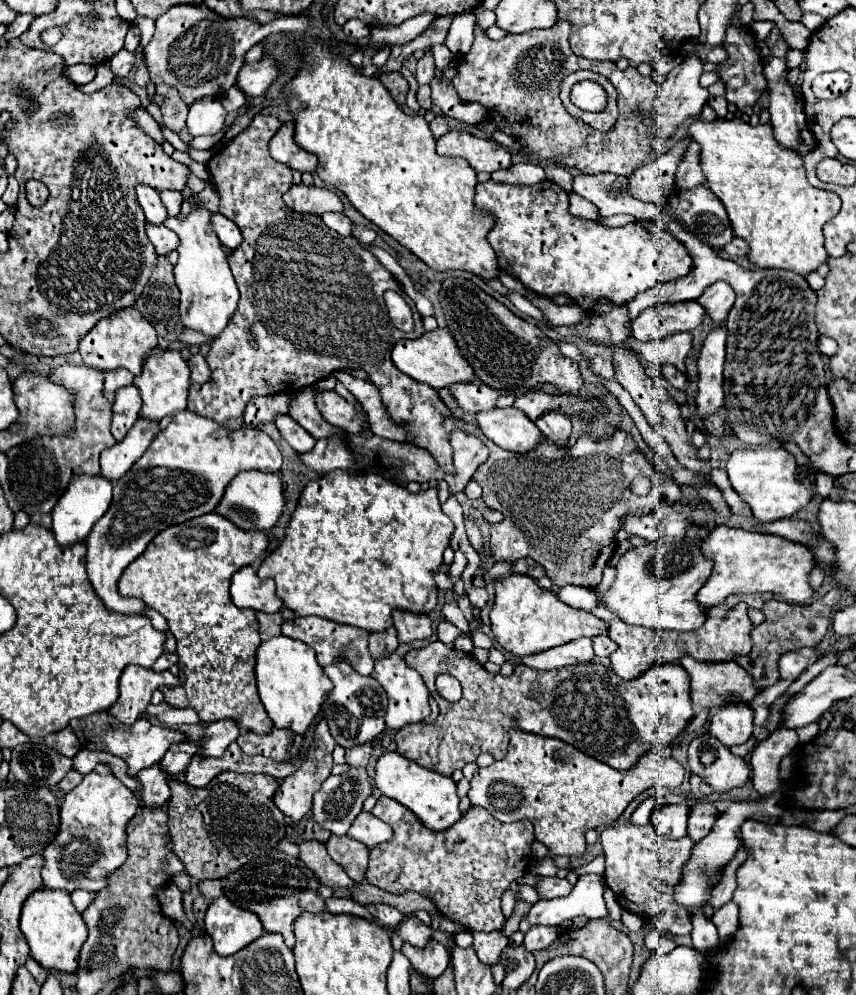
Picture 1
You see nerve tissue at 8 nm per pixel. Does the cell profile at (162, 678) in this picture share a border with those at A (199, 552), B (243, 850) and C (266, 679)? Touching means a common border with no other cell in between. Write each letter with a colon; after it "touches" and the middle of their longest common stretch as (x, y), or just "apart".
A: touches (172, 686)
B: apart
C: apart

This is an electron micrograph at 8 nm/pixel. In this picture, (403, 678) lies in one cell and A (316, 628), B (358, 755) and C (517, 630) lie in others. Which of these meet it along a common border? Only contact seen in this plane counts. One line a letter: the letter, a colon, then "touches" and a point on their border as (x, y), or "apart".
A: touches (373, 666)
B: apart
C: apart

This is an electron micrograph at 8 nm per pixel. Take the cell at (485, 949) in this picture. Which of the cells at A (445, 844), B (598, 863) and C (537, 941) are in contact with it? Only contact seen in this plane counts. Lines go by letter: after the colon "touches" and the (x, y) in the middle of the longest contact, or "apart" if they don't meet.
A: touches (485, 931)
B: apart
C: apart

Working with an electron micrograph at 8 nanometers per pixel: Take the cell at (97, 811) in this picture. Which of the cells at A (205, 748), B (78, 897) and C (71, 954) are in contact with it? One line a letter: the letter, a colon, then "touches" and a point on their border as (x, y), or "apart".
A: apart
B: touches (83, 889)
C: touches (56, 889)

